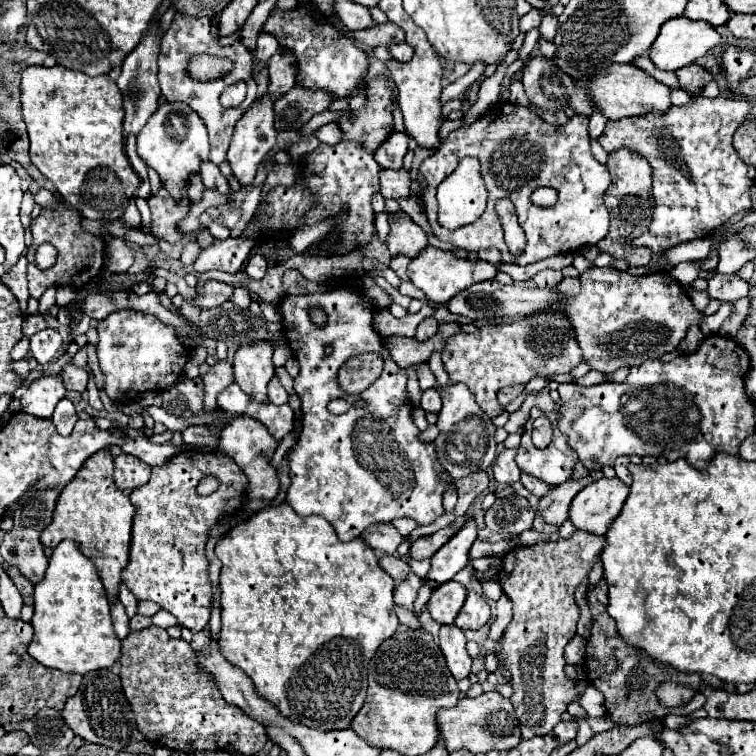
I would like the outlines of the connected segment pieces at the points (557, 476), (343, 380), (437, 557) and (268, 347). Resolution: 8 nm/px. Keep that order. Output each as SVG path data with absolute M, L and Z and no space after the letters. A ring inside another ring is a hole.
M539 409L531 411L531 417L525 425L525 433L521 437L521 445L517 451L517 467L523 473L529 473L549 485L561 485L567 479L571 479L571 471L573 465L579 461L577 453L567 445L567 437L563 433L559 433L555 429L555 439L551 441L551 445L547 449L537 449L531 443L531 423L541 415ZM559 443L565 443L565 447L561 447Z
M361 353L351 357L337 373L343 393L357 395L365 391L383 373L383 357L377 353Z
M465 515L463 527L431 557L431 571L425 579L431 583L433 589L453 579L453 575L469 563L469 547L473 545L475 539L477 539L475 517Z
M247 341L239 345L233 359L235 383L257 401L267 399L267 383L275 373L271 357L273 345L269 341Z

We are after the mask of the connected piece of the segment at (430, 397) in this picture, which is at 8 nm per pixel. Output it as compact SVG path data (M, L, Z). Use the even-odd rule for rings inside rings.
M435 389L423 391L421 407L423 407L425 411L435 411L435 413L439 413L439 409L441 409L441 397L439 397L439 393L437 393Z

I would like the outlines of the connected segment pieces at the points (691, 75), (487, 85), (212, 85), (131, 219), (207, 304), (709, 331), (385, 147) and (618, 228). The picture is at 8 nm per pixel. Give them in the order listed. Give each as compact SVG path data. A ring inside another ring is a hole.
M691 63L691 65L687 65L687 67L683 67L683 69L677 71L677 79L679 79L679 83L681 83L683 89L697 91L703 85L707 85L713 77L711 77L711 73L705 67L701 67L697 63Z
M509 65L497 67L497 71L481 83L477 103L475 103L475 105L465 113L465 117L463 117L465 125L473 123L479 115L483 115L487 109L491 109L491 107L497 103L497 95L499 95L499 91L501 91L501 83L503 83L503 77L505 77L505 73L507 73L507 67L509 67Z
M177 13L161 39L159 85L161 85L161 93L165 95L167 101L183 101L203 117L203 121L209 129L209 139L211 139L211 157L209 159L215 165L227 163L227 149L229 149L229 141L233 135L233 127L256 98L257 83L251 79L251 51L241 41L235 41L233 45L227 45L227 47L219 45L219 37L211 33L211 17L187 17L185 13ZM197 53L207 53L207 55L215 55L221 59L229 59L229 61L233 61L233 69L223 77L217 77L211 81L197 81L187 71L189 61ZM239 79L245 79L247 87L249 87L245 100L238 107L223 107L219 103L219 95L223 93L223 87L229 87L229 85L237 83Z
M129 201L129 207L125 209L125 213L117 221L127 229L139 229L141 227L141 213L137 211L135 201Z
M211 279L211 281L207 281L207 283L197 291L195 303L201 305L201 307L205 307L205 309L221 307L225 301L231 301L231 295L233 295L233 287L231 287L231 285Z
M725 301L725 303L719 307L717 313L705 317L705 321L703 321L703 325L701 325L701 331L703 331L705 335L715 335L715 333L719 331L721 323L731 315L731 309L733 309L733 303Z
M393 131L379 149L375 149L375 161L383 169L399 169L403 167L403 155L407 153L407 135Z
M617 149L609 153L607 169L613 173L615 181L605 193L605 205L611 215L611 227L603 241L597 247L603 253L609 253L613 259L621 259L629 263L629 267L643 267L651 261L651 251L643 247L633 247L633 239L645 233L647 225L651 225L651 209L655 209L655 197L651 197L651 165L645 157L631 149Z

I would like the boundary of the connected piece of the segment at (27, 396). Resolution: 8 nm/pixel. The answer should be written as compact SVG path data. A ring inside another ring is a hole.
M39 377L29 383L21 397L21 411L35 417L51 417L55 405L65 397L65 387L59 377Z

